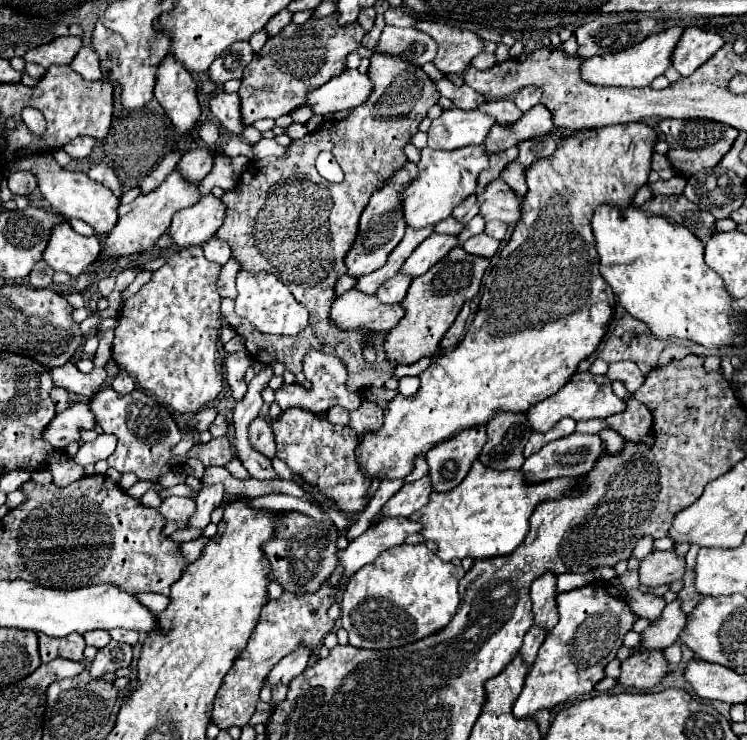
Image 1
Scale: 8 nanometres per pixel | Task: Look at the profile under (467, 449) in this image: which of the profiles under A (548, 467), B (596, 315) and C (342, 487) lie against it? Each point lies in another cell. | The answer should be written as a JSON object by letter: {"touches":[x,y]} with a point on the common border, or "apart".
{"A":"apart","B":{"touches":[453,436]},"C":"apart"}

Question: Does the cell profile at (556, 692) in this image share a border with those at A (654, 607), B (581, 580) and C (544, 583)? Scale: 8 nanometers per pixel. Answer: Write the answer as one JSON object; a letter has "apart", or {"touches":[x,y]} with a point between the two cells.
{"A":{"touches":[629,608]},"B":{"touches":[575,589]},"C":{"touches":[557,613]}}

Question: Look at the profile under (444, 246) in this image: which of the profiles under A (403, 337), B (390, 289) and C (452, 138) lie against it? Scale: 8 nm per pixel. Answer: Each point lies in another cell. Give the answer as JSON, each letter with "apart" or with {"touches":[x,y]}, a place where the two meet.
{"A":{"touches":[435,262]},"B":{"touches":[406,274]},"C":"apart"}

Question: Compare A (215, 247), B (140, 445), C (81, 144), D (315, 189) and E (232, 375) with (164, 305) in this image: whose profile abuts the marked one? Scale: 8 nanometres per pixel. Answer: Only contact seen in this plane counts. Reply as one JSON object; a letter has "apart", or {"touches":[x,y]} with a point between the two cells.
{"A":{"touches":[207,258]},"B":{"touches":[155,398]},"C":"apart","D":{"touches":[220,311]},"E":{"touches":[222,360]}}

